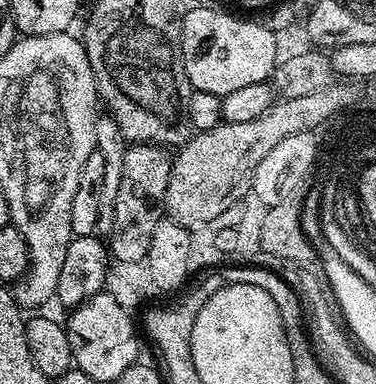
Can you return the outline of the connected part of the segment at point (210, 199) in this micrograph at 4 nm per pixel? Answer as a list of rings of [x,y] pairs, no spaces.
[[[322,89],[304,97],[279,98],[253,121],[222,121],[214,128],[191,134],[177,148],[170,165],[165,214],[181,227],[195,229],[210,225],[224,209],[243,202],[254,186],[256,165],[268,157],[268,152],[276,149],[284,137],[292,137],[293,132],[316,130],[323,126],[318,120],[318,95],[322,95]]]

